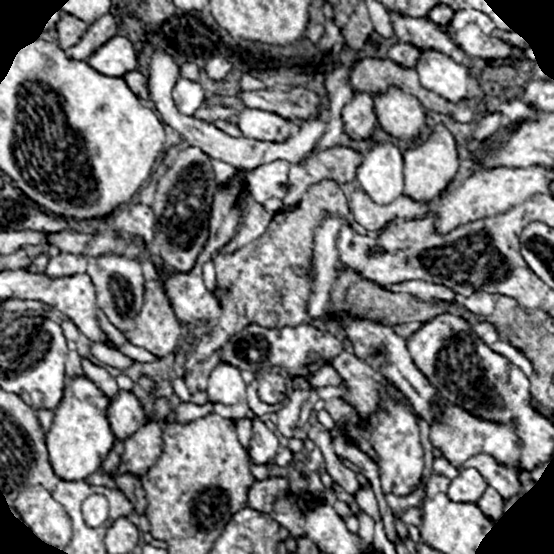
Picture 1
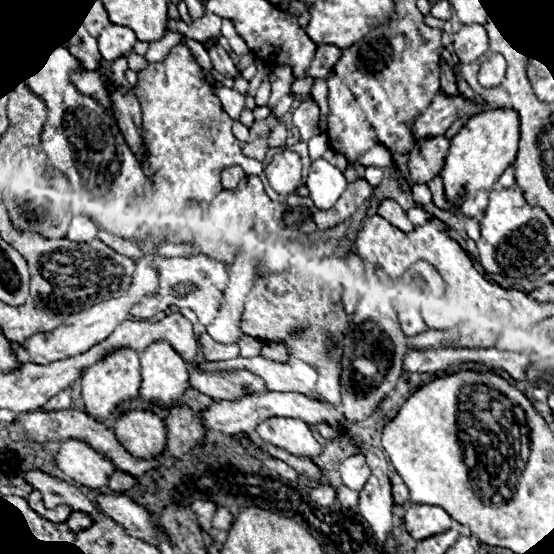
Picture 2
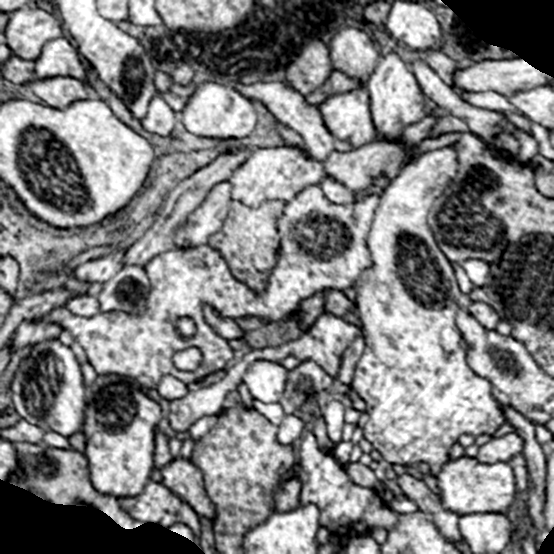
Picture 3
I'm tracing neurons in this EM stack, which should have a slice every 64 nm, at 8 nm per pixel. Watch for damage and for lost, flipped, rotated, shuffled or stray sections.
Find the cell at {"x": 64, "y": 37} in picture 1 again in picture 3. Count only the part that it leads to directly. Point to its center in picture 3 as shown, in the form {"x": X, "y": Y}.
{"x": 17, "y": 70}

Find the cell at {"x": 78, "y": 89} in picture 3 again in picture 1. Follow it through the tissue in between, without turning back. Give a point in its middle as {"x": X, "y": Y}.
{"x": 116, "y": 57}

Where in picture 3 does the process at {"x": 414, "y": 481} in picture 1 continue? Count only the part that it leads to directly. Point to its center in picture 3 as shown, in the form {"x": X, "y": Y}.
{"x": 424, "y": 402}

